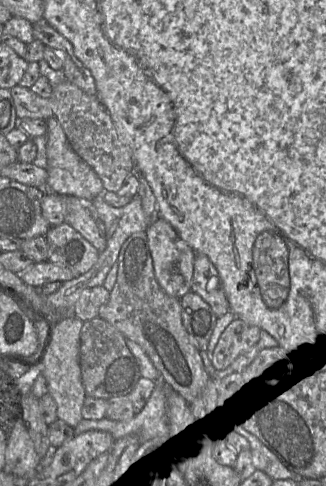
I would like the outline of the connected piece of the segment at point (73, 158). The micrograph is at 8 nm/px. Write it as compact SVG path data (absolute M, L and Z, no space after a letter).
M52 116L47 122L47 181L46 190L50 190L59 195L70 195L92 201L97 196L102 196L105 191L103 183L94 169L81 159L69 144L66 134L58 120Z

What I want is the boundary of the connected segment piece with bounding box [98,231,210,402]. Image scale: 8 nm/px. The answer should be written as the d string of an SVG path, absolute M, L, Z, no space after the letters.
M145 231L131 235L124 242L117 263L115 285L109 300L100 308L98 317L141 346L160 373L162 383L187 402L193 401L210 382L210 375L202 364L200 351L191 344L183 326L179 299L165 293L156 280Z

